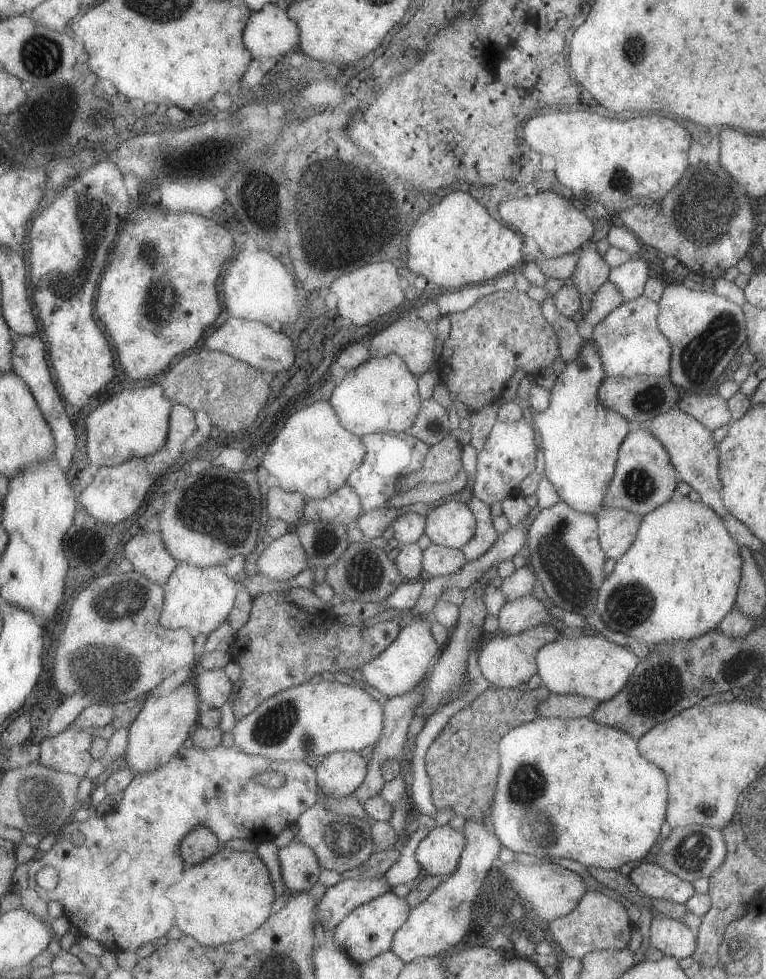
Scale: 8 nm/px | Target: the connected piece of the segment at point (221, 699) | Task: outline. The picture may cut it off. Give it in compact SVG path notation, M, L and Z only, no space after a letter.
M197 669L199 693L201 700L208 702L212 708L220 709L228 704L234 694L234 683L232 678L226 674L225 669Z

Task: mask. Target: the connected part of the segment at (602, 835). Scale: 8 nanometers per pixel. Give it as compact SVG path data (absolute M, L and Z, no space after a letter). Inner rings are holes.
M540 717L538 720L511 730L501 742L501 759L503 764L501 766L500 775L501 784L498 787L499 791L494 805L494 822L496 822L496 826L498 826L498 836L502 838L504 846L512 848L512 851L516 854L520 854L520 852L525 852L530 855L535 854L538 859L547 856L553 856L554 858L572 858L588 867L611 871L619 870L621 866L628 864L628 862L637 862L641 858L644 858L649 854L653 846L659 842L660 828L662 828L662 824L667 821L666 813L669 790L666 773L654 763L651 763L645 756L638 754L638 745L639 744L636 744L636 740L632 738L632 735L628 736L628 733L625 731L598 724L591 718L586 717L577 719ZM538 810L544 812L544 814L548 814L548 816L552 818L552 820L550 820L552 832L546 843L533 840L527 826L527 824L530 824L532 821L532 814L538 812Z

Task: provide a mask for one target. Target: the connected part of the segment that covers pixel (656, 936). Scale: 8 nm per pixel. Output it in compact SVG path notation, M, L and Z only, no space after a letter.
M662 915L653 916L650 938L652 947L677 960L692 957L697 947L697 935L686 923Z

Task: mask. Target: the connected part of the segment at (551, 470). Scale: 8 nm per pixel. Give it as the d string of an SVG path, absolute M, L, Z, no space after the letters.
M589 340L581 358L567 365L557 379L550 410L534 412L544 442L546 476L558 489L562 501L595 516L604 508L603 501L616 474L620 448L630 432L629 419L606 408L600 401L598 389L605 377L601 355Z

